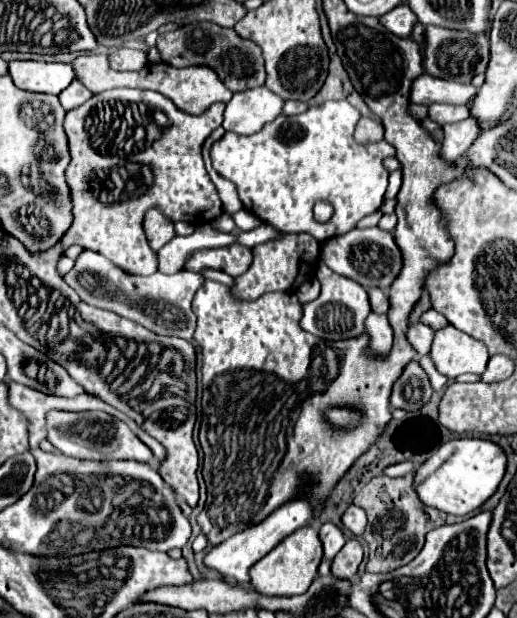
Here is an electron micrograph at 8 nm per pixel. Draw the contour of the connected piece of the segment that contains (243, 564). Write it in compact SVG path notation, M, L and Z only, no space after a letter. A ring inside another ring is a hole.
M296 499L290 501L288 505L282 505L280 509L276 509L276 513L272 513L268 519L264 519L260 525L250 527L234 537L230 537L228 541L224 541L222 545L212 547L212 551L204 557L204 565L212 571L218 571L224 579L232 579L240 585L248 585L250 583L250 567L260 561L268 551L272 551L284 537L288 537L290 533L294 533L296 529L308 525L314 517L314 509L306 499Z

